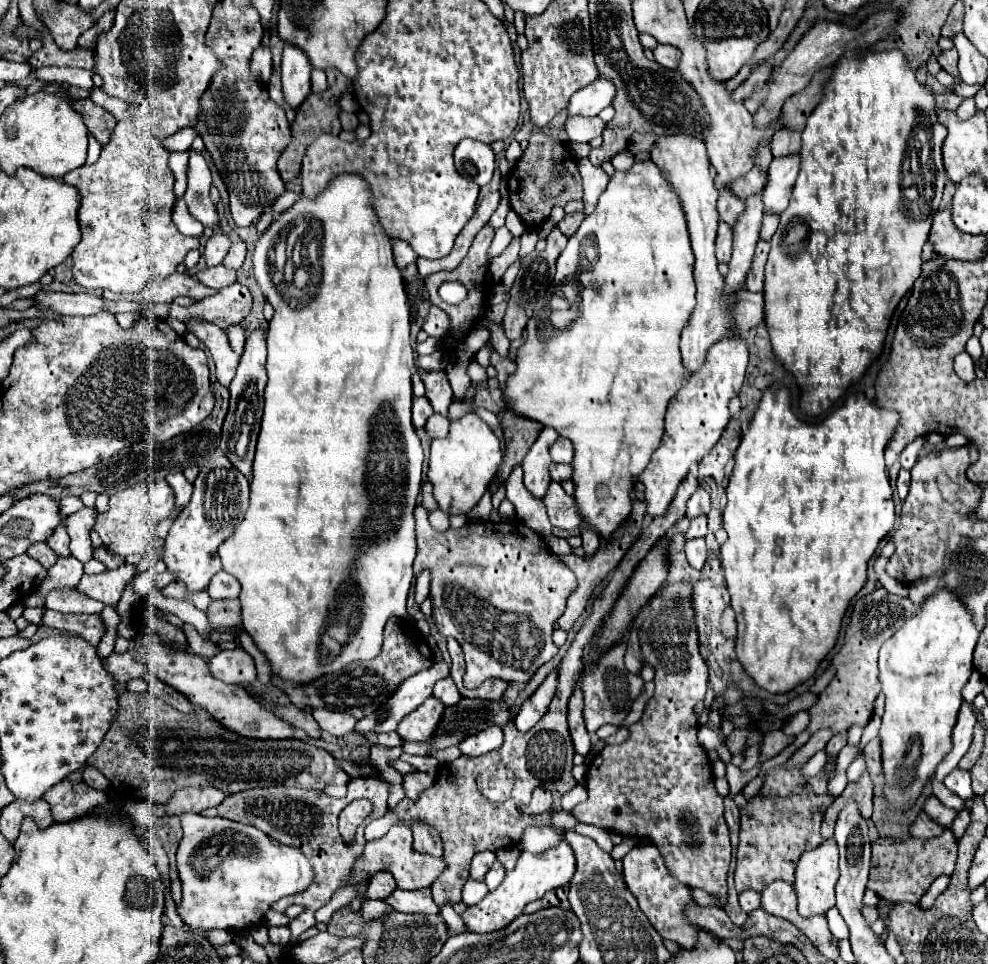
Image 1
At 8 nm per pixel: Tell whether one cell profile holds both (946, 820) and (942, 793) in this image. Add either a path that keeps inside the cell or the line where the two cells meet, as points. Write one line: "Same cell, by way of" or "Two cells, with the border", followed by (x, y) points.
Two cells, with the border (934, 795), (938, 800), (940, 800), (942, 804), (944, 804), (944, 806), (949, 806), (950, 808), (959, 811)

